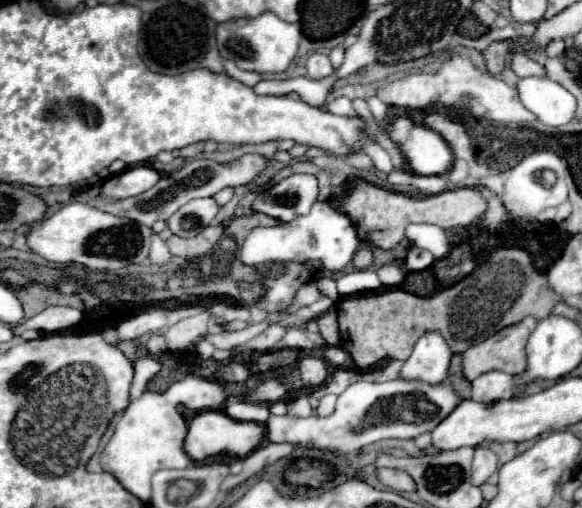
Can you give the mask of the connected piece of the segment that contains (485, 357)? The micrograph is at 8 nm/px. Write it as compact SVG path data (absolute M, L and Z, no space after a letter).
M524 318L522 322L514 324L514 326L508 326L504 330L500 330L498 334L486 338L482 344L476 344L472 348L468 348L464 354L462 354L462 372L464 372L464 378L468 378L468 382L472 382L474 378L478 378L478 374L482 372L490 372L490 370L500 370L500 372L506 372L506 374L522 374L524 368L526 368L526 352L524 352L524 346L530 338L530 332L534 332L536 328L536 320L534 318Z

